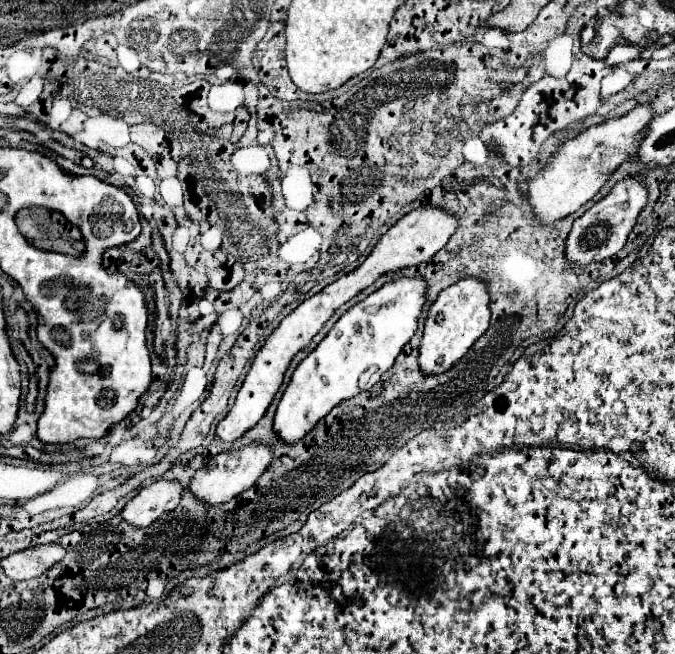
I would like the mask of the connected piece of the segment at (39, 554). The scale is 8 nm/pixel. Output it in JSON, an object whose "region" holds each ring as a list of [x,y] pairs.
{"region":[[[43,544],[3,558],[1,566],[11,580],[31,580],[61,562],[65,554],[67,550],[61,544]]]}

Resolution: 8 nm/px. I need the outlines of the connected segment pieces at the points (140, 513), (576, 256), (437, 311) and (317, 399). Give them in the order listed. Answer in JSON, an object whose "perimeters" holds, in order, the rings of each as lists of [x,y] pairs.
{"perimeters":[[[[157,480],[151,486],[141,488],[123,508],[121,516],[133,526],[149,526],[163,512],[177,508],[185,486],[177,480]]],[[[637,176],[619,180],[603,200],[593,204],[581,218],[575,220],[573,230],[569,232],[569,238],[565,242],[565,254],[569,256],[569,260],[577,264],[589,264],[615,256],[625,246],[627,236],[631,234],[637,216],[645,208],[647,200],[649,200],[649,192],[645,180]]],[[[467,276],[439,292],[439,298],[429,308],[425,330],[419,346],[419,364],[425,374],[439,374],[461,360],[473,342],[489,328],[489,284],[481,278]]],[[[395,278],[383,284],[377,292],[357,302],[347,310],[317,348],[295,368],[275,412],[275,432],[281,440],[297,442],[341,400],[353,398],[375,386],[387,372],[403,346],[417,330],[417,318],[425,306],[427,280]]]]}

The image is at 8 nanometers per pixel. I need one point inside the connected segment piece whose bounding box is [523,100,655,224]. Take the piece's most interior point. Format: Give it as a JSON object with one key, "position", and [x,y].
{"position":[582,165]}

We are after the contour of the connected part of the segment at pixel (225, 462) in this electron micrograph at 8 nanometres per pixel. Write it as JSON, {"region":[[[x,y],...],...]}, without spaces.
{"region":[[[251,442],[239,450],[227,450],[227,452],[221,452],[217,456],[213,456],[201,470],[195,472],[191,484],[189,484],[189,490],[203,502],[211,504],[211,506],[217,506],[217,504],[223,504],[227,502],[229,498],[235,498],[237,494],[245,492],[247,488],[251,488],[259,476],[269,468],[269,462],[273,460],[273,452],[267,444],[261,444],[261,442]]]}

